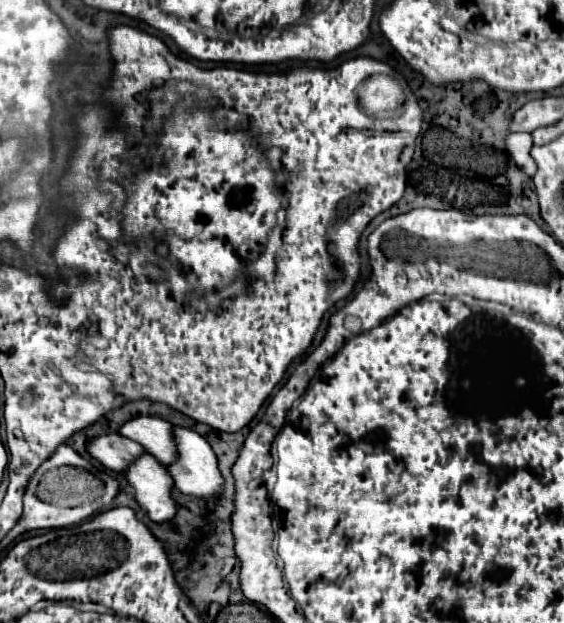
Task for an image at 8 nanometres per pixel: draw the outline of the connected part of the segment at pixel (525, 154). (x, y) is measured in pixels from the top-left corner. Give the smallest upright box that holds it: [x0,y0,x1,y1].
[505,133,537,177]

